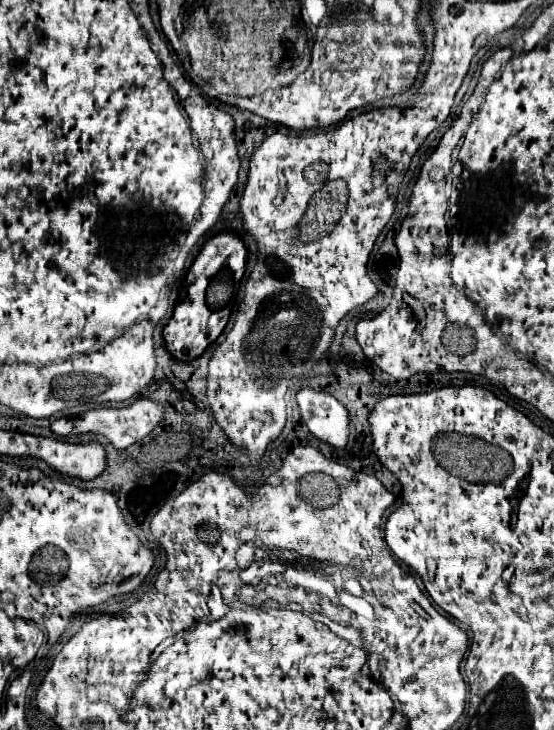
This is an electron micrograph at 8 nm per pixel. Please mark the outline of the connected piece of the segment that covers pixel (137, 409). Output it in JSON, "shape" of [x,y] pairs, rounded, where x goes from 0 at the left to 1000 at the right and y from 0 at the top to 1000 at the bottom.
{"shape":[[[247,545],[236,556],[229,559],[215,559],[215,562],[157,562],[143,570],[132,573],[106,573],[92,581],[96,595],[103,597],[146,597],[146,595],[182,595],[190,597],[211,616],[226,616],[244,605],[255,605],[291,575],[294,559],[291,553],[269,548],[269,545]]]}

